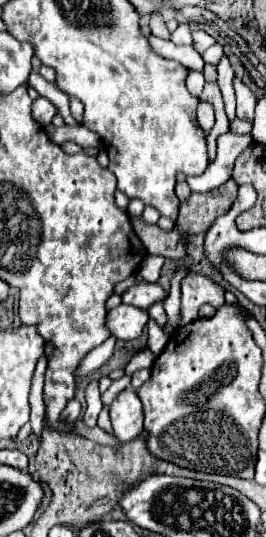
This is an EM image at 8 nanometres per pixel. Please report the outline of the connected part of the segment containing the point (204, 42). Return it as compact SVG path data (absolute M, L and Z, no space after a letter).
M194 30L194 32L192 32L192 38L194 38L194 44L192 44L192 46L194 46L200 54L216 42L216 40L214 40L210 34L206 34L204 30Z

